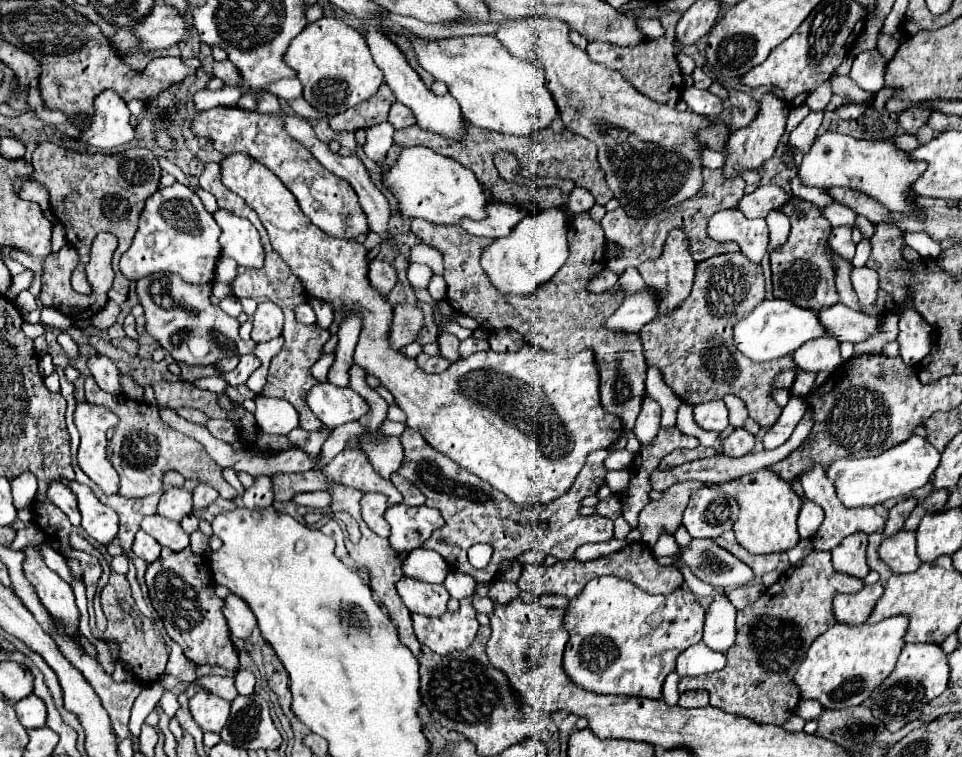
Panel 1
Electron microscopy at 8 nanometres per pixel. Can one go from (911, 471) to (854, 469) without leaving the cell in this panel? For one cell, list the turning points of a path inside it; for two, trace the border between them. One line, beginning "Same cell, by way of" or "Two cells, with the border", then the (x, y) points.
Same cell, by way of (883, 470)

